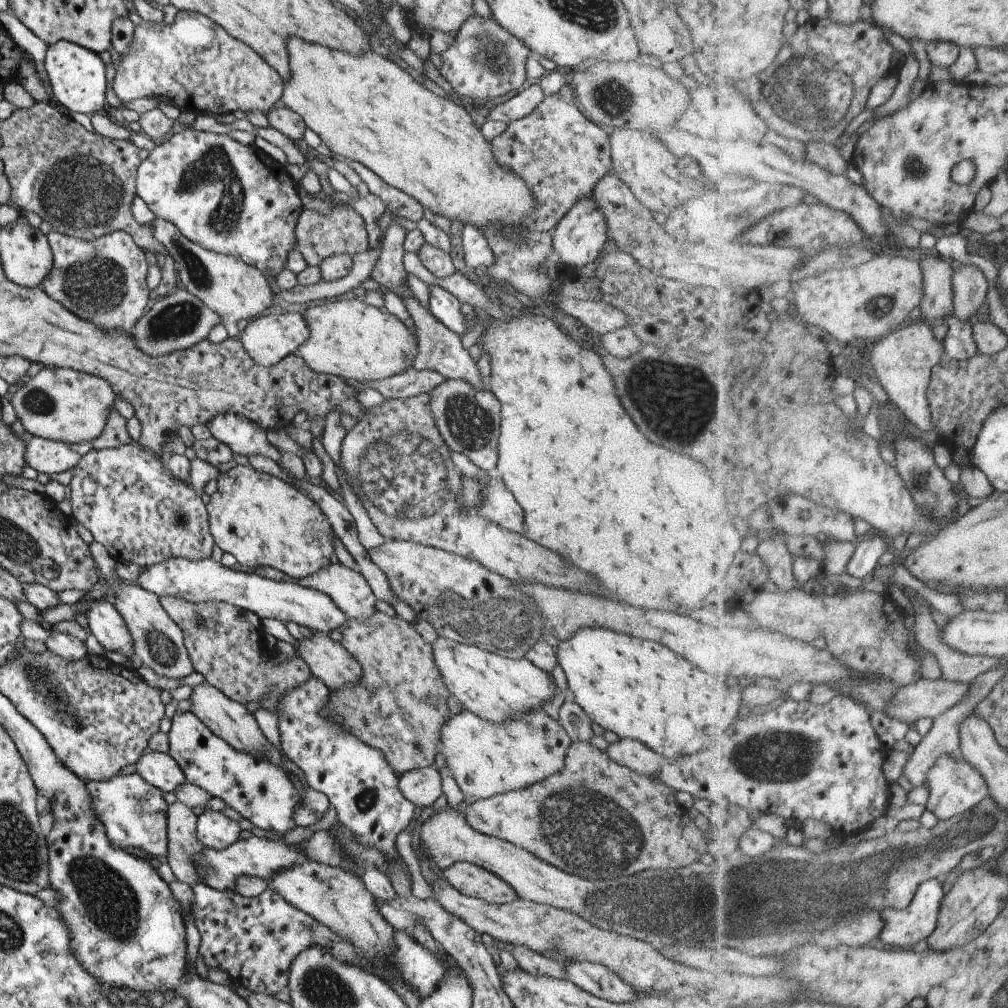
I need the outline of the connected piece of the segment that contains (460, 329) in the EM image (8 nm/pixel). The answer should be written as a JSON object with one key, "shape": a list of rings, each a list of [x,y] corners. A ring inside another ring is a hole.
{"shape":[[[428,286],[426,308],[443,326],[461,337],[467,332],[469,325],[466,324],[459,305],[458,300],[442,286]]]}

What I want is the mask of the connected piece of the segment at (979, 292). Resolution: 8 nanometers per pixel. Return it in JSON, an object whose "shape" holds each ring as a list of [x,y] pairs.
{"shape":[[[954,265],[954,316],[963,322],[974,322],[975,314],[985,306],[989,280],[975,265]]]}

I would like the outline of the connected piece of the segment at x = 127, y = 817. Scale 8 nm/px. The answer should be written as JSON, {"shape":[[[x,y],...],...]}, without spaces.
{"shape":[[[137,773],[115,775],[108,781],[89,781],[86,789],[90,796],[92,811],[103,825],[105,834],[113,846],[141,848],[151,856],[166,854],[166,808],[168,804],[162,792],[145,782]]]}

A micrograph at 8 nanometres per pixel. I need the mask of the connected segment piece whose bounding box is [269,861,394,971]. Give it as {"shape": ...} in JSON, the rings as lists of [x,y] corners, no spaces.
{"shape":[[[305,861],[276,873],[269,880],[269,888],[297,910],[303,911],[343,940],[349,941],[377,971],[380,970],[380,965],[385,968],[385,961],[392,954],[394,946],[394,928],[379,912],[374,896],[353,873],[341,867]]]}

